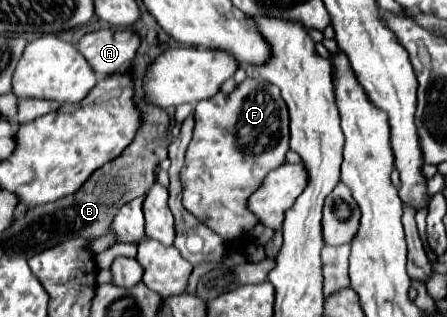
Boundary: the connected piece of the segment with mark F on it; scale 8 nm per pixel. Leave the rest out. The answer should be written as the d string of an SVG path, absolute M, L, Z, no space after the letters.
M246 78L230 94L220 90L216 96L200 100L194 118L194 136L180 172L182 204L224 240L240 238L258 224L256 216L246 210L246 198L270 170L284 164L290 138L286 102L278 86L260 78Z

